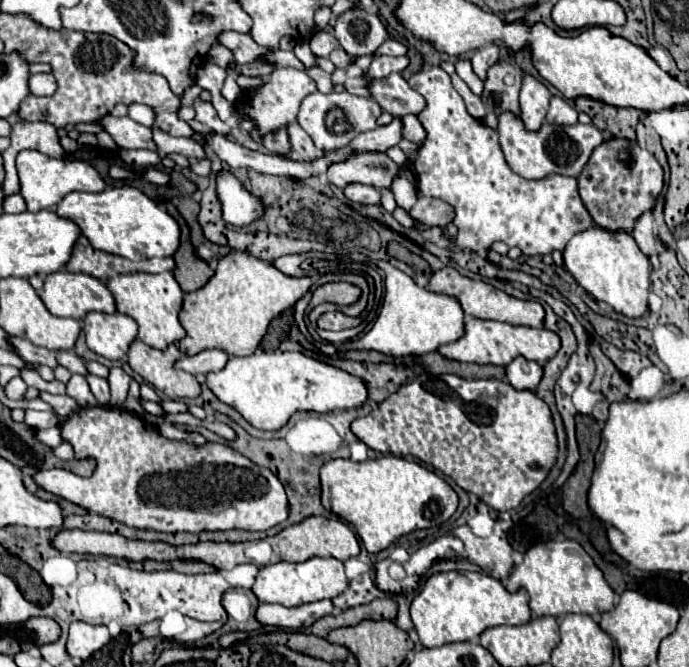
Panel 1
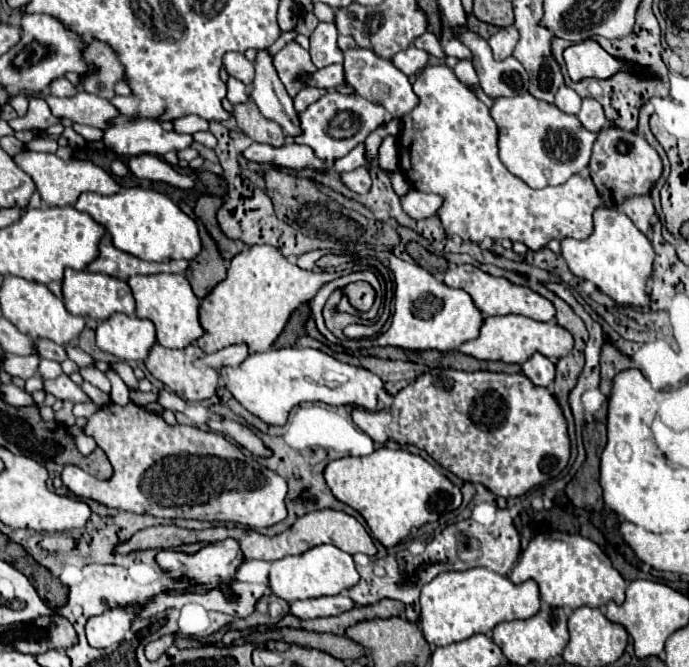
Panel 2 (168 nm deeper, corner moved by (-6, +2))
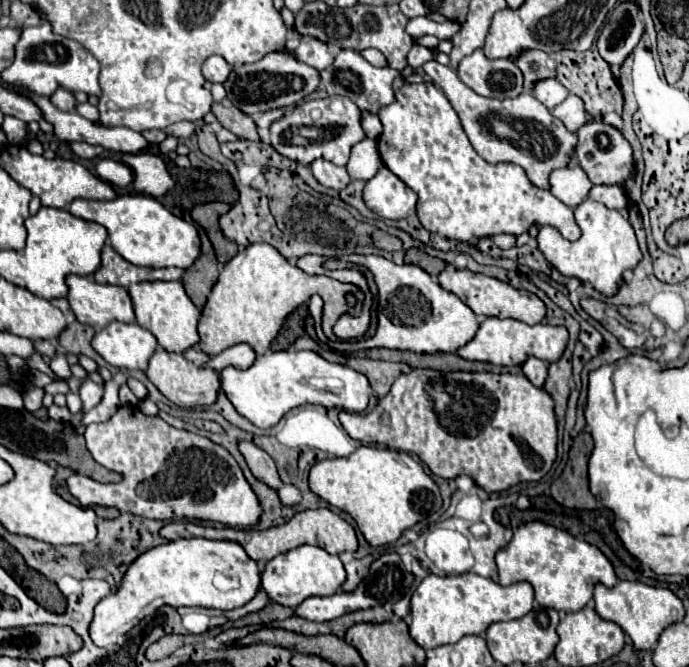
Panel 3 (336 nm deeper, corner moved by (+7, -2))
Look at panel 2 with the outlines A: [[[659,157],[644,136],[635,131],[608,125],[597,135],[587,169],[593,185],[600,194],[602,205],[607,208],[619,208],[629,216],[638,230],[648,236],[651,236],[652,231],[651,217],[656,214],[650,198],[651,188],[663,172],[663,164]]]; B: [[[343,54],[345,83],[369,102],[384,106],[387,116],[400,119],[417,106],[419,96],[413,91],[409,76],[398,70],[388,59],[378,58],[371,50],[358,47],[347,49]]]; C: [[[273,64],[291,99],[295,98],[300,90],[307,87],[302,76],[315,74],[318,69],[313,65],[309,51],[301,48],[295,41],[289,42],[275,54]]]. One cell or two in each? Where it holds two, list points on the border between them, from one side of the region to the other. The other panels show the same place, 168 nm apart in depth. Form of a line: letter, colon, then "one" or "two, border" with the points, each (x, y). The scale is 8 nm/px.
A: two, border (649, 196), (629, 197), (620, 208)
B: one
C: one

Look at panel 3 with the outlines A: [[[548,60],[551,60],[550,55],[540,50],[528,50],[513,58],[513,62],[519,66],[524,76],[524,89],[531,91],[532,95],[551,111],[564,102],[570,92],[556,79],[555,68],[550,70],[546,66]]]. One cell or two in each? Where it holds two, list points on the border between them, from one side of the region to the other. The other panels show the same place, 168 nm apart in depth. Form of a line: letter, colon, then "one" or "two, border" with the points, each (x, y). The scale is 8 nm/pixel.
A: two, border (554, 77), (538, 79), (532, 85), (531, 91)

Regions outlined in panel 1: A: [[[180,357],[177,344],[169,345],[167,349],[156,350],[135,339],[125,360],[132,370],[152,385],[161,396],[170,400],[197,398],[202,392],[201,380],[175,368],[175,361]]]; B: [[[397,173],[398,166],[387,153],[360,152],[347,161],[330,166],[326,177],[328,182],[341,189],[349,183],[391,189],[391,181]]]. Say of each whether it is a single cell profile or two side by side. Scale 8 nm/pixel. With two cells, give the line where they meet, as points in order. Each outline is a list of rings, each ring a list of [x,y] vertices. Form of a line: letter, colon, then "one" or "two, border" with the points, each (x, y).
A: one
B: one

